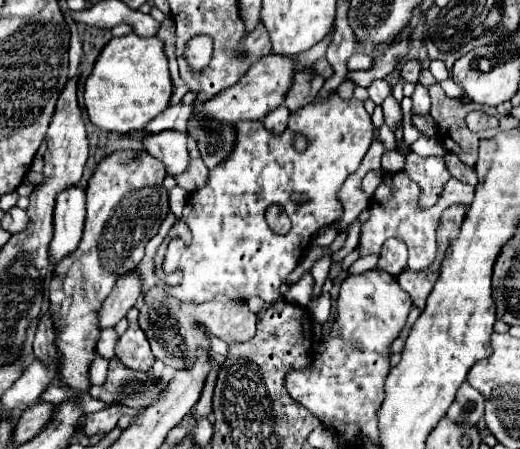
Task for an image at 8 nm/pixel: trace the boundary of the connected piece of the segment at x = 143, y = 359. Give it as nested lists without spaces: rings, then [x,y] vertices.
[[[133,307],[131,311],[127,311],[127,321],[129,321],[129,329],[121,335],[121,339],[115,345],[115,355],[131,369],[137,371],[149,371],[155,357],[151,355],[149,349],[149,341],[145,337],[145,333],[141,331],[139,323],[137,323],[139,311],[137,307]]]

